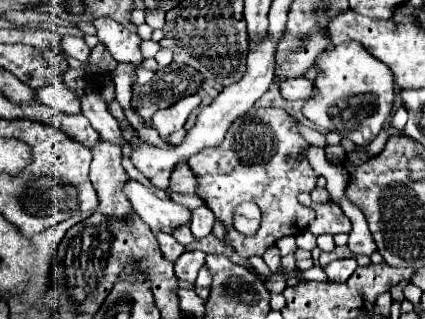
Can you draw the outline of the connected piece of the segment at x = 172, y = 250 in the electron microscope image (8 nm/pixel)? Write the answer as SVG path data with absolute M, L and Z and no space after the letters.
M159 231L157 241L159 241L159 249L161 249L163 257L167 257L173 263L185 252L185 247L178 243L171 234Z

